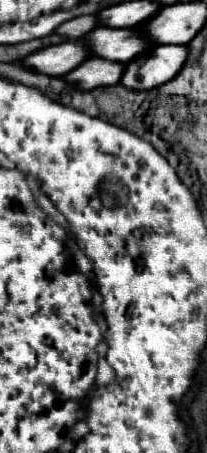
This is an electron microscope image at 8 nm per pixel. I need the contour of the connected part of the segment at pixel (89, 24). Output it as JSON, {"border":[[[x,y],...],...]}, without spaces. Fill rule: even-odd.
{"border":[[[80,16],[80,18],[74,18],[74,20],[68,20],[64,22],[56,32],[66,36],[68,40],[78,40],[78,38],[84,38],[88,32],[92,32],[98,22],[96,22],[98,16]]]}

